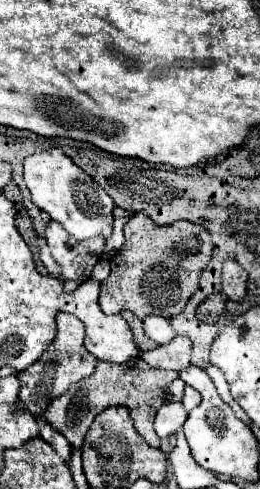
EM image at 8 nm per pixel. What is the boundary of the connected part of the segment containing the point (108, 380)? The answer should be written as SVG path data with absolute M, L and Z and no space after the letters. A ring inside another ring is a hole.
M133 358L133 360L123 362L123 364L113 364L113 362L99 360L97 366L95 366L95 372L91 376L79 380L77 384L73 384L69 388L69 392L53 398L53 402L43 410L41 418L49 426L53 426L53 430L63 434L73 448L81 450L85 432L89 430L95 416L103 408L107 408L107 404L127 406L129 414L131 414L131 420L135 424L135 430L147 440L149 446L159 448L161 438L153 430L153 418L155 418L157 408L161 408L165 404L165 390L175 378L179 378L177 372L151 368L149 364L141 362L141 358Z

